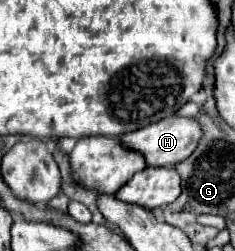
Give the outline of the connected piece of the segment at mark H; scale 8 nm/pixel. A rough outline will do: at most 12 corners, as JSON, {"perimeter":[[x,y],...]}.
{"perimeter":[[168,116],[122,136],[148,166],[176,166],[202,140],[196,118]]}

